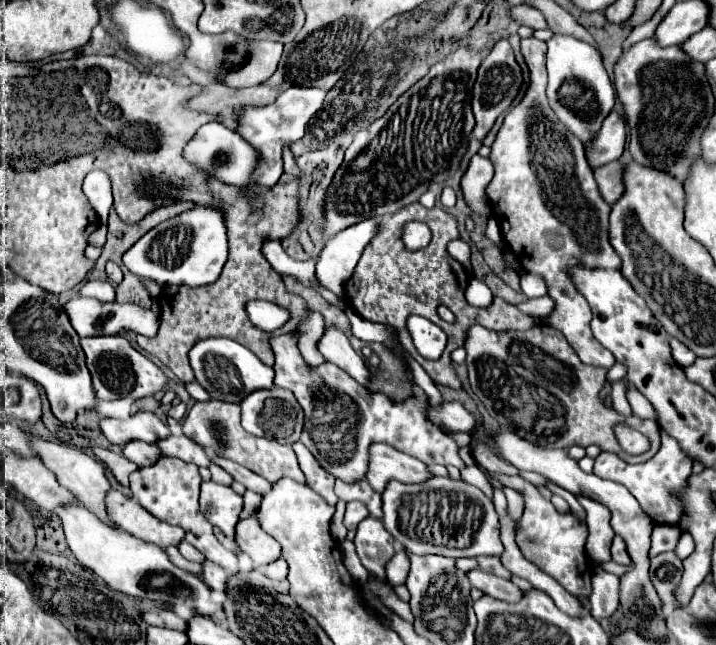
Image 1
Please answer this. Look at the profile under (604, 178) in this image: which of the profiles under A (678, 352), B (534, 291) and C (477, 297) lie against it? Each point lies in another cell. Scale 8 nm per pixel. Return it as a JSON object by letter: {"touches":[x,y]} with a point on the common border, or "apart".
{"A":"apart","B":"apart","C":"apart"}

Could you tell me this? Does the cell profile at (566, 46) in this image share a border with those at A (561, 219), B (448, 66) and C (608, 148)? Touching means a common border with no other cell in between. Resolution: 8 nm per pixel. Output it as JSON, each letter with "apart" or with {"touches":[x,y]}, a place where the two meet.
{"A":{"touches":[551,105]},"B":"apart","C":{"touches":[599,129]}}

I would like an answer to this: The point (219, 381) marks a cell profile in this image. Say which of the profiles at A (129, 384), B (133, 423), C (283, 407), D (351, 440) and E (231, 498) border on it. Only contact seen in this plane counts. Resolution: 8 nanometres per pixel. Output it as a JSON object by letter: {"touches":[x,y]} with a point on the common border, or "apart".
{"A":"apart","B":"apart","C":{"touches":[255,391]},"D":{"touches":[273,376]},"E":"apart"}

